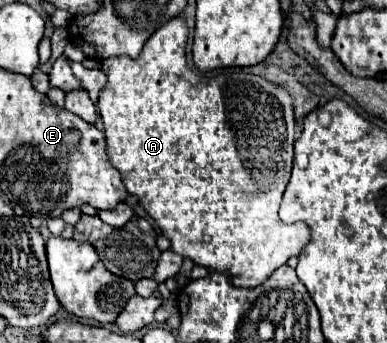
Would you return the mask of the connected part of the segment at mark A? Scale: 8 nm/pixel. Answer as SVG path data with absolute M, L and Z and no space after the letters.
M173 18L167 24L163 24L159 28L159 32L155 32L147 44L143 46L139 58L129 58L129 56L111 56L107 60L103 60L101 70L107 74L107 84L103 86L101 94L99 94L99 112L103 118L103 126L105 126L105 138L107 138L107 158L113 164L113 168L119 170L123 184L127 188L129 194L137 196L139 204L145 208L145 212L157 222L161 234L165 238L169 238L171 242L171 250L183 258L193 260L199 266L205 266L207 270L215 270L221 274L231 276L231 284L237 288L255 288L259 284L263 284L273 272L275 268L283 266L289 258L299 256L299 252L309 244L311 238L311 230L307 228L307 224L297 222L297 224L281 224L277 218L277 210L279 210L279 202L281 196L289 184L289 176L291 176L291 164L293 164L293 142L295 142L295 116L293 116L293 104L291 104L291 96L287 94L285 88L275 86L267 80L263 80L261 76L255 74L247 74L241 70L231 70L231 74L219 74L217 76L217 88L209 86L203 82L203 76L195 74L189 66L187 66L187 58L185 58L185 46L187 46L187 24L183 18Z

